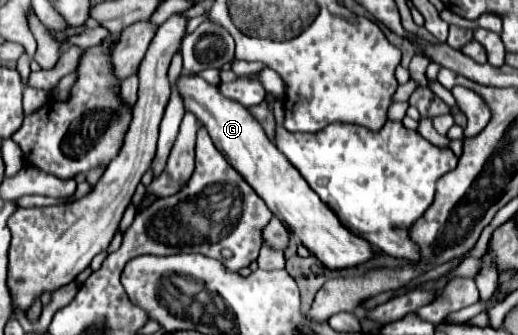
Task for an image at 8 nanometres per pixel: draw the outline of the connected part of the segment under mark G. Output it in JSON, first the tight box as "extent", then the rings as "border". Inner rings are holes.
{"extent":[176,72,370,268],"border":[[[182,72],[176,80],[176,90],[184,102],[184,110],[192,112],[200,126],[206,128],[214,146],[224,154],[228,164],[242,174],[242,178],[258,192],[266,202],[270,212],[292,232],[302,244],[326,266],[326,268],[346,268],[370,260],[370,244],[350,230],[346,230],[336,214],[310,190],[302,174],[290,166],[290,162],[276,150],[274,142],[264,134],[258,120],[248,108],[220,94],[218,86],[208,84],[196,74]]]}

